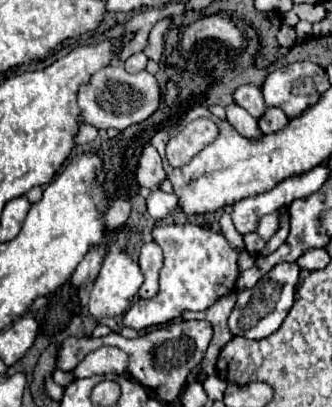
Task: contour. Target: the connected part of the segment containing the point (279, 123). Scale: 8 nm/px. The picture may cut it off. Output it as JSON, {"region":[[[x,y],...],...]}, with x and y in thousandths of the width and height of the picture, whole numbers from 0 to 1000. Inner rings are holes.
{"region":[[[810,263],[798,273],[798,283],[780,292],[780,312],[798,332],[810,327],[834,327],[846,317],[858,317],[870,307],[870,287],[858,287],[858,278],[834,263]]]}

